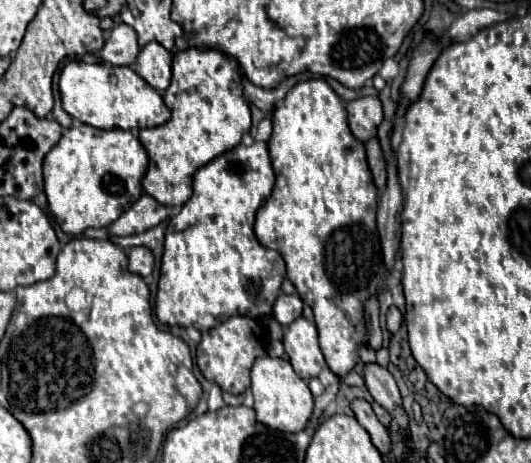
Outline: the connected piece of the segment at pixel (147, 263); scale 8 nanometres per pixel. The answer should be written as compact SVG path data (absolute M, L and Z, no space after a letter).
M145 246L131 248L129 252L129 272L139 276L149 276L153 270L153 252Z

